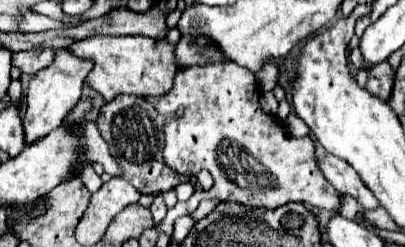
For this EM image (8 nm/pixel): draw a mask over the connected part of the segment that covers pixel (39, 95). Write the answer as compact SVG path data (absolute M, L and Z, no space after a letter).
M66 48L56 50L56 58L54 62L48 66L48 70L38 72L28 88L28 96L26 96L26 114L24 114L24 136L26 136L26 144L34 144L36 140L44 138L48 132L52 132L54 128L58 128L68 112L78 104L80 100L80 90L84 84L84 78L88 76L88 72L92 70L92 64L88 64L88 60L80 60L76 56L72 56Z

